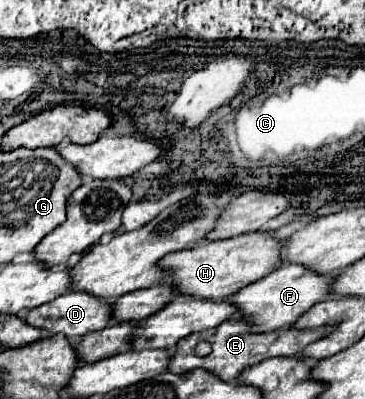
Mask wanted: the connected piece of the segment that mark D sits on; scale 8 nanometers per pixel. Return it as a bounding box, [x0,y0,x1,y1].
[25,291,113,337]

